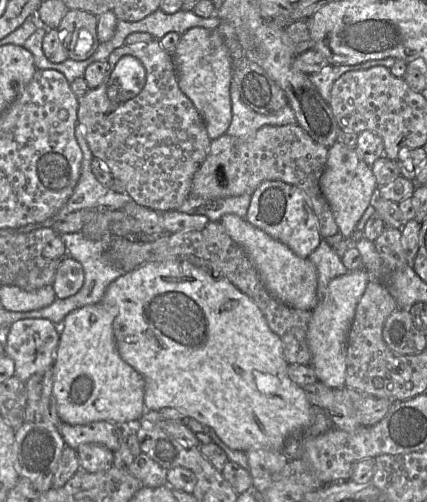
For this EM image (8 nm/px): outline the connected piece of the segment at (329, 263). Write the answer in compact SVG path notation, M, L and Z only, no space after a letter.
M322 238L319 246L309 255L309 260L317 269L317 299L321 300L325 296L330 281L338 276L347 274L349 270L324 238Z

